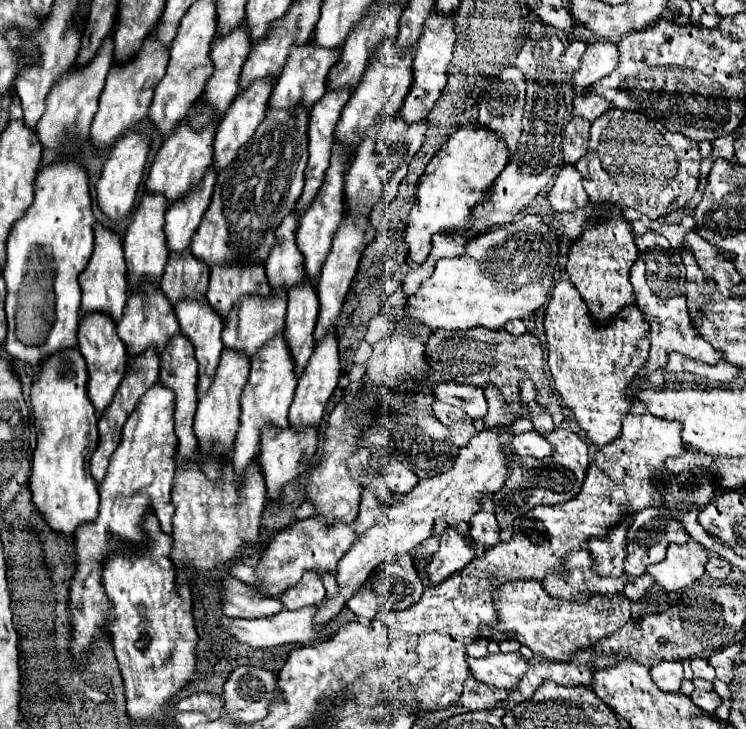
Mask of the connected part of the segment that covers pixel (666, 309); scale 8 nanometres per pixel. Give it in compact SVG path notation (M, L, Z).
M646 230L642 236L636 236L638 246L638 260L632 266L632 286L636 292L636 302L640 312L644 314L644 320L650 324L650 360L640 370L638 378L648 376L650 372L662 368L668 360L670 352L680 352L684 356L702 360L706 364L718 364L724 354L716 350L712 344L708 344L694 328L686 306L686 268L680 262L680 250L672 248L670 242L652 230Z

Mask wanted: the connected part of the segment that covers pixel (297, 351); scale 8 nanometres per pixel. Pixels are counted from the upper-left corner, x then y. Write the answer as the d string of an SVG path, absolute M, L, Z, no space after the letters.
M308 282L300 286L300 290L292 290L288 294L288 314L286 314L286 328L284 340L294 360L294 376L300 378L308 358L314 350L314 326L318 320L318 302L316 292L308 290Z

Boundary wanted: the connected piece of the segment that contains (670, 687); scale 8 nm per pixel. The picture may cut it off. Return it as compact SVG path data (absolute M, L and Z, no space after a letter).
M660 662L652 666L650 672L652 672L652 680L658 684L662 692L678 692L684 682L682 662Z

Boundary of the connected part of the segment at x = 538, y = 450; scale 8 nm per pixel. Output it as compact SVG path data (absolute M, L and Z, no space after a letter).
M524 432L524 434L514 434L512 438L512 448L520 456L534 456L534 458L546 458L552 454L552 446L540 436L538 432Z

